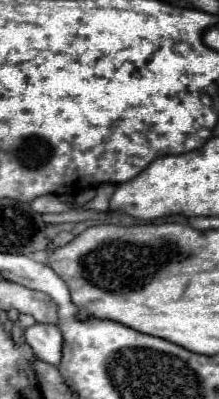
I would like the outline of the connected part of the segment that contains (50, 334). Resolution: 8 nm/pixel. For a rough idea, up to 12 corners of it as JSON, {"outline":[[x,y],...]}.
{"outline":[[35,323],[25,341],[41,361],[59,365],[63,337],[57,325]]}

